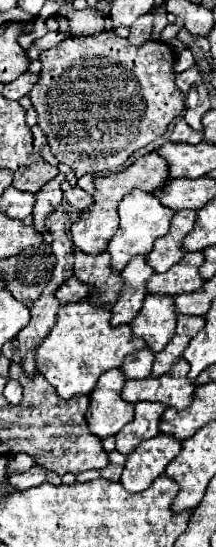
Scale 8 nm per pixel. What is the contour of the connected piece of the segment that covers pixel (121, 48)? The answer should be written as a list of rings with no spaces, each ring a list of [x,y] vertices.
[[[109,30],[91,36],[69,36],[59,46],[43,50],[39,60],[39,82],[35,82],[27,96],[37,112],[37,126],[45,132],[53,156],[61,164],[67,164],[77,178],[89,172],[117,170],[135,150],[161,138],[185,108],[183,92],[175,86],[175,50],[163,42],[149,40],[137,48]]]

